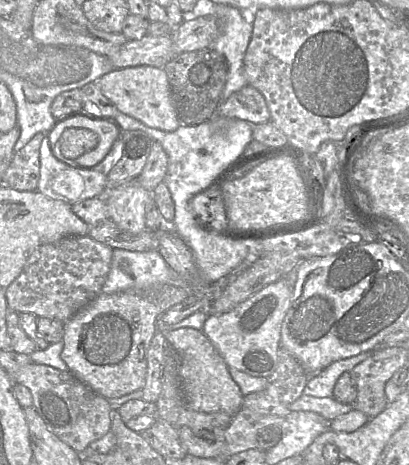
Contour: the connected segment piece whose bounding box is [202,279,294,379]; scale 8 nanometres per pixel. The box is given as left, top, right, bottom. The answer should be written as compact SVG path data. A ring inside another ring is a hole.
M281 279L255 293L230 312L208 316L202 331L228 368L266 379L274 373L281 346L282 323L292 302L293 288L285 279Z

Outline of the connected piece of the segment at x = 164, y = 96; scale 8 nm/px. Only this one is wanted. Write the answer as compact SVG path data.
M143 65L113 69L94 82L120 112L136 118L143 124L164 131L175 131L180 126L171 87L163 68Z

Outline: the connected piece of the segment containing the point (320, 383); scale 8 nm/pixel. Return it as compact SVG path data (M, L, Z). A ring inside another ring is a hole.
M362 352L359 355L338 360L317 375L310 375L303 394L316 398L329 398L333 396L333 389L338 378L344 372L350 372L357 364L361 363L373 352Z

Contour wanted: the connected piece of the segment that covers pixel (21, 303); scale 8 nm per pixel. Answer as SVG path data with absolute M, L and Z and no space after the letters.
M66 236L39 246L21 274L5 289L9 310L66 322L102 293L113 248L86 236Z

